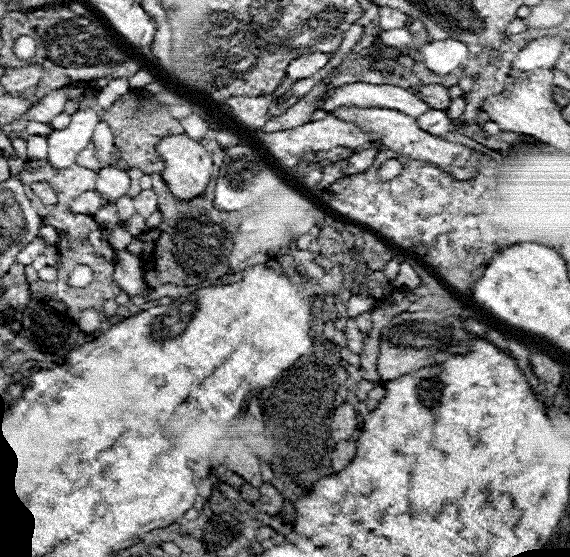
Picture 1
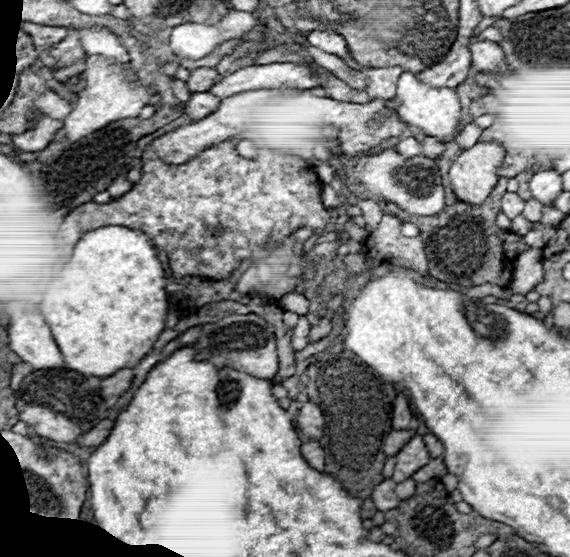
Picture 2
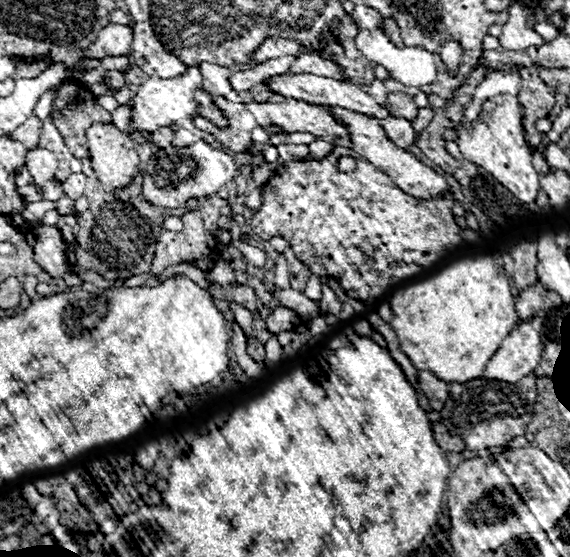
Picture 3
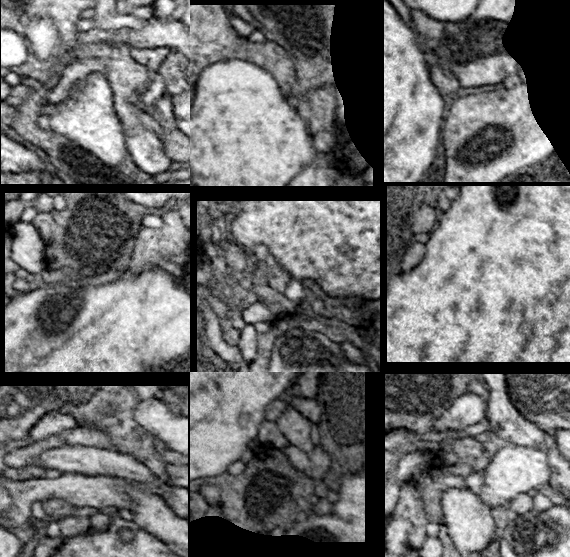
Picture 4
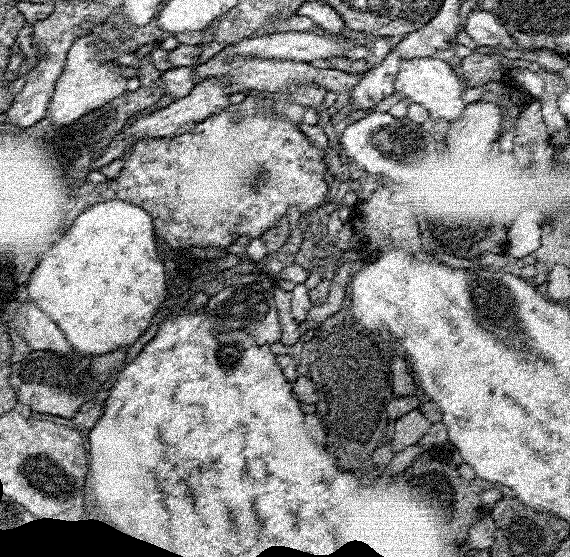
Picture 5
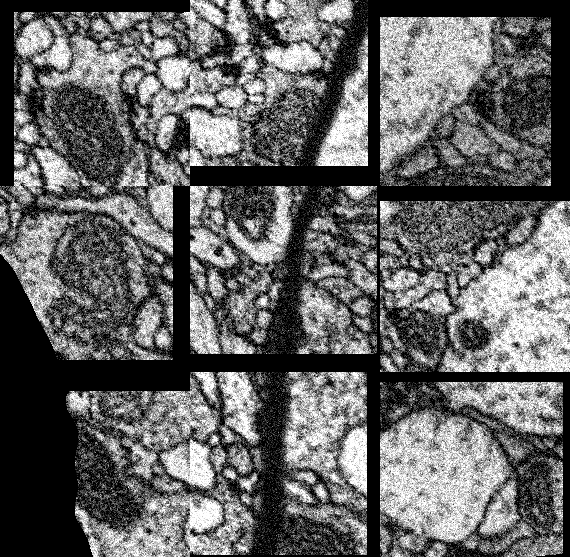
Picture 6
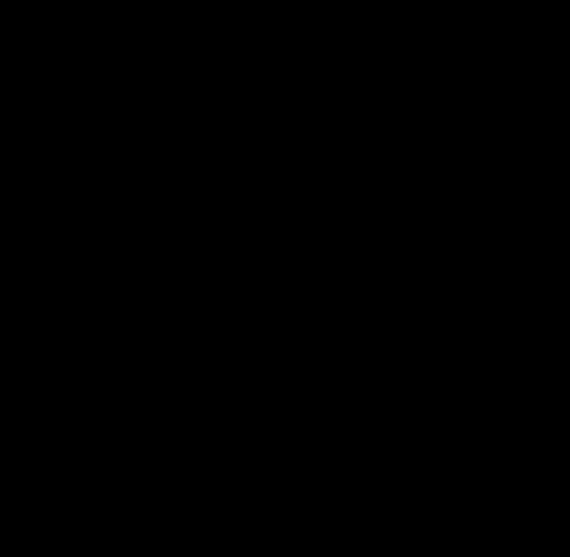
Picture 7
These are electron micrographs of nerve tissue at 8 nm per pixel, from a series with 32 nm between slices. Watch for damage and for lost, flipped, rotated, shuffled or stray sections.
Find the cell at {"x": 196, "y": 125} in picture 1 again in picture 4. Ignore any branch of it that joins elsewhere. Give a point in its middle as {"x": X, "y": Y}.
{"x": 475, "y": 480}

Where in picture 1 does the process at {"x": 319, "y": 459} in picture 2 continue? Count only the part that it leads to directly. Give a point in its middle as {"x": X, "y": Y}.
{"x": 346, "y": 451}

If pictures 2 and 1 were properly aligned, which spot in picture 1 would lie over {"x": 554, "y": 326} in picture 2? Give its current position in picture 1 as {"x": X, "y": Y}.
{"x": 100, "y": 331}

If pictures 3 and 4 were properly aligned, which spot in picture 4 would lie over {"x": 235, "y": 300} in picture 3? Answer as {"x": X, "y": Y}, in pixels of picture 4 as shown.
{"x": 212, "y": 294}

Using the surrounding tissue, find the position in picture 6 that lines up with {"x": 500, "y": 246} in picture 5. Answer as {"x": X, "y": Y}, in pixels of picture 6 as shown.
{"x": 317, "y": 78}

